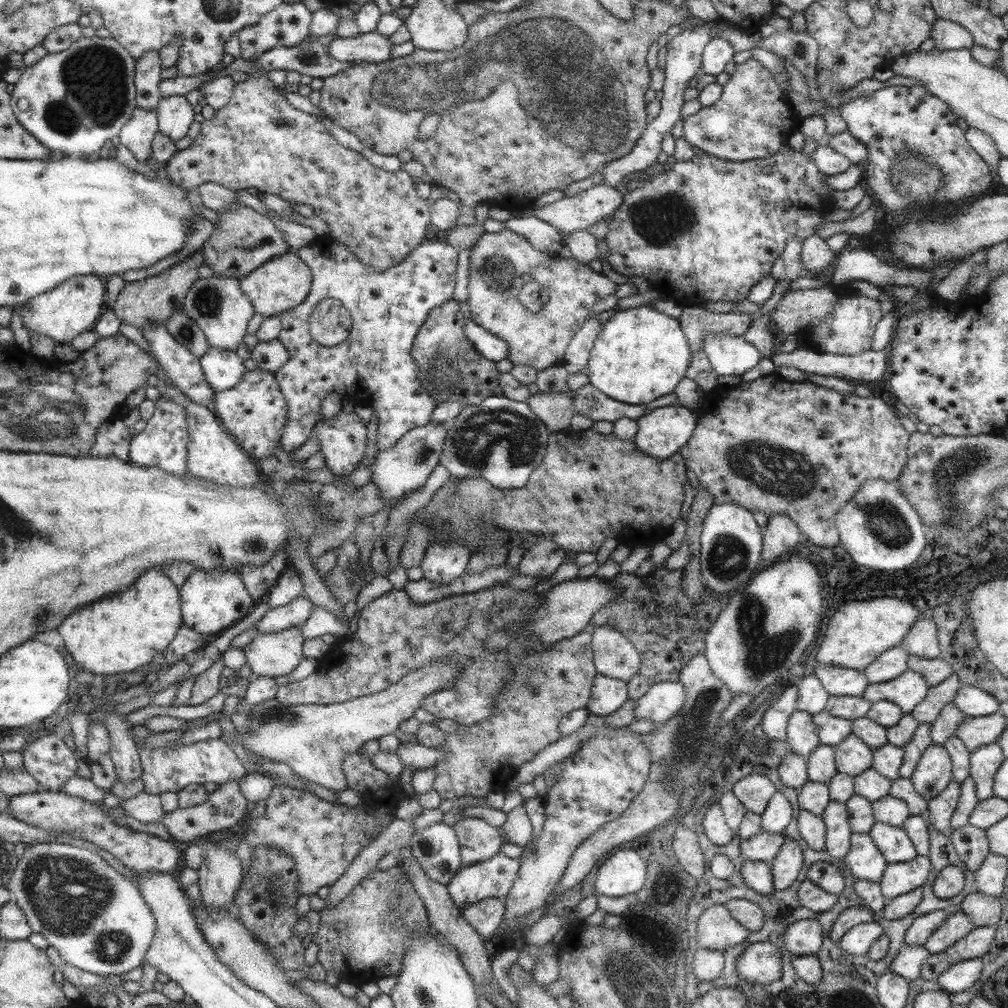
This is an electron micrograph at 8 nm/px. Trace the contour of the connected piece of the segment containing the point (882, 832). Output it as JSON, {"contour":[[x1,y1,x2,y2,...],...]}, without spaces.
{"contour":[[875,822,868,836,887,863,909,862,916,857,916,850,901,827]]}

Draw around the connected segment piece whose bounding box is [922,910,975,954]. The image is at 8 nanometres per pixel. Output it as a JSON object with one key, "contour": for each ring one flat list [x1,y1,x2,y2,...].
{"contour":[[959,911,949,914,943,924,931,933,927,940,922,944,929,954,937,954,951,946,956,940,967,936,975,926]]}

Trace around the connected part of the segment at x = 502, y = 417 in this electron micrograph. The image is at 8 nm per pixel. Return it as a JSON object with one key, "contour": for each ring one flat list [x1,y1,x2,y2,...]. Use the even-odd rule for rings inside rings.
{"contour":[[489,396,479,404,464,406,455,418,442,426,447,431,447,437,439,462,449,471,451,478,484,478,499,490,518,489,526,485,532,470,542,463,549,438,554,434,540,422,527,402,515,402,503,396]]}

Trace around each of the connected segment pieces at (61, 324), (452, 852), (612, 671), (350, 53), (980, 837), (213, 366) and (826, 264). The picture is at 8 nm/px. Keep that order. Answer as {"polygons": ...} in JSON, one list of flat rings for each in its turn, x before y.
{"polygons":[[[97,275,76,276,23,305,21,319,29,333,49,337,57,344,70,343,83,332,91,330,95,322,100,321,107,306,107,296,107,283,104,278]],[[437,822,420,826,407,847,418,867,433,882,445,886,462,866,460,844,452,826]],[[608,626,591,627,592,661,603,676,626,682,639,668,635,647,620,632]],[[373,31,366,32,365,34,359,33,357,38,334,37,326,49,328,50,328,54,341,62,351,61,359,63,361,60,365,60,366,63,380,63,389,59,390,48,392,46,393,44,390,43,387,36,381,36]],[[969,824,953,830,948,839,959,860,973,873,990,854,984,830]],[[210,346,211,350,203,358,201,365,215,392,233,388,245,376,245,364,235,351,221,350]],[[812,235,802,240,802,247,800,251,800,259,803,264,803,274,812,278,813,274,817,274,817,277,824,272,826,268,832,267,831,260,835,260,837,254,833,252,828,246,825,246,825,242,821,240,819,236]]]}

